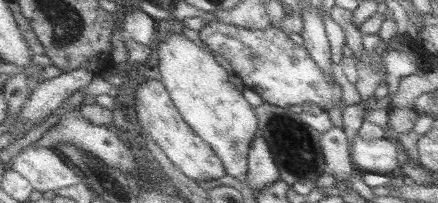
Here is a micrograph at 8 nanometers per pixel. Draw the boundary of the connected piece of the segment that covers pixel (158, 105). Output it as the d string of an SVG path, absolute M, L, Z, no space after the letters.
M145 80L141 82L133 96L138 124L143 133L147 138L155 141L157 146L160 146L167 158L175 164L182 174L195 182L217 180L226 175L222 160L214 153L211 145L197 136L183 121L160 81Z

